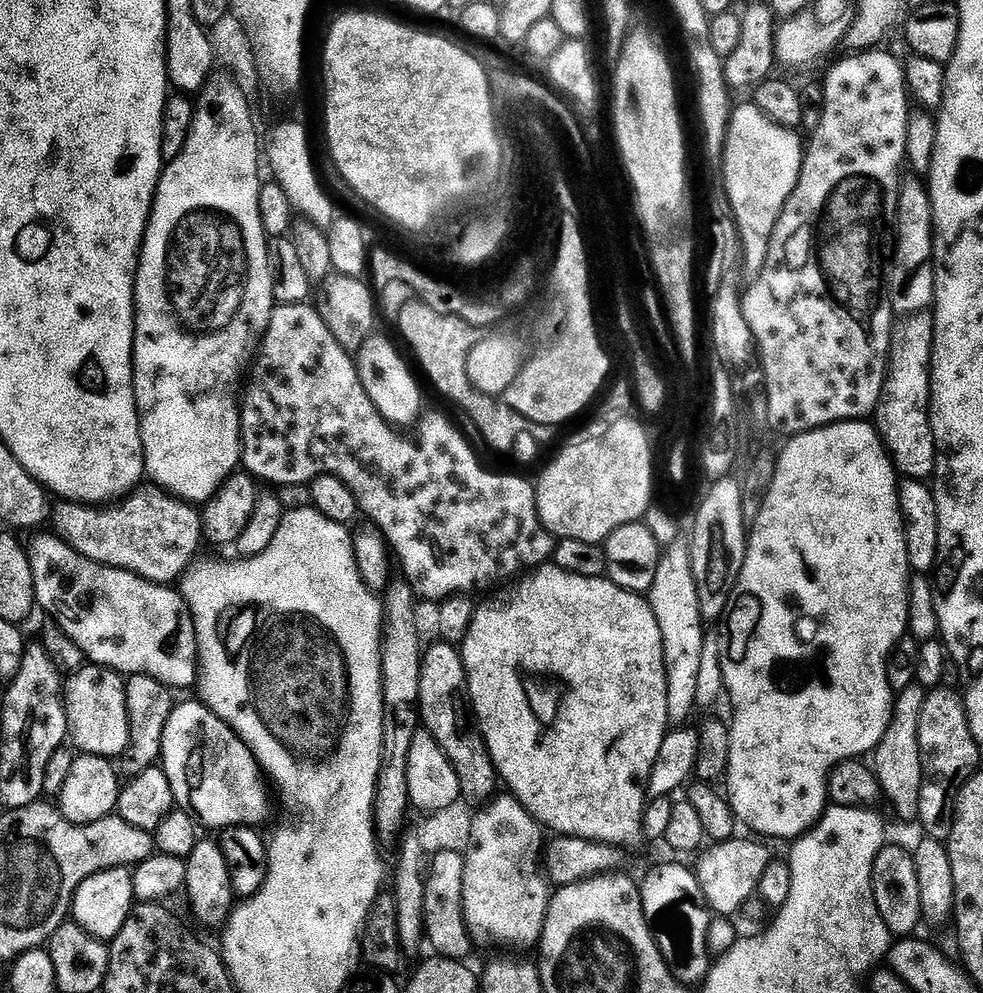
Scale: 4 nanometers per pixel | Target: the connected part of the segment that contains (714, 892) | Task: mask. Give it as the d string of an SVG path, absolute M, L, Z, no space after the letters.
M740 839L713 843L709 852L699 853L701 856L696 864L694 878L700 884L700 896L705 905L717 917L735 917L735 912L737 915L744 904L757 895L756 887L759 886L760 879L765 879L768 870L770 857L767 850L752 840Z

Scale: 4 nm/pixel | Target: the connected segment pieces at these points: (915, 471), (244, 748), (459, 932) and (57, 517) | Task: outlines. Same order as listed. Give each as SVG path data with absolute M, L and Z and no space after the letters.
M918 310L906 322L895 329L889 347L888 378L885 380L885 394L874 416L874 424L881 435L887 453L896 466L897 473L905 479L927 481L936 468L938 450L933 442L931 423L926 422L926 409L931 407L931 385L908 384L903 378L908 364L929 369L932 363L935 313Z
M196 698L189 704L177 703L164 727L160 755L164 773L170 782L172 799L181 809L191 813L203 827L205 824L208 828L223 830L261 826L260 824L267 822L268 815L272 812L272 800L268 797L269 781L262 778L262 769L247 744L239 738L233 739L233 736L231 726L213 714L207 704Z
M441 851L429 859L424 880L425 939L441 959L465 961L474 947L464 923L462 908L464 857L456 851Z
M151 482L133 488L123 499L109 506L71 502L57 505L50 512L50 520L52 516L56 523L55 535L78 554L111 568L133 572L154 584L168 586L179 581L197 559L196 551L202 545L201 513L188 501L176 499L171 492Z

